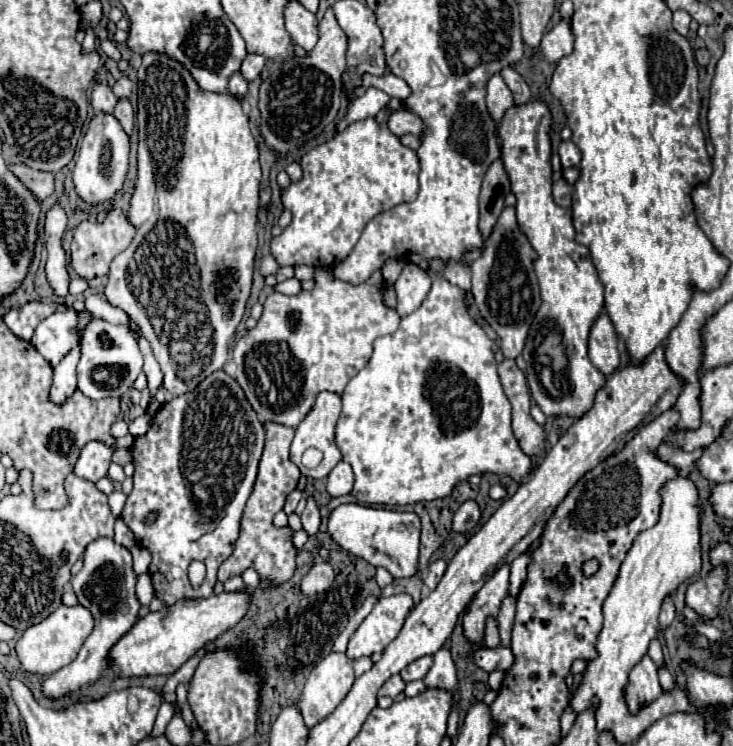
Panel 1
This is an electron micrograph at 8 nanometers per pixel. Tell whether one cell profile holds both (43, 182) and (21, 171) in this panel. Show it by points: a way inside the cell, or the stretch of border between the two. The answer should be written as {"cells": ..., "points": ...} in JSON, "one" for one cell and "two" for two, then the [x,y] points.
{"cells":"one","points":[[34,184]]}

